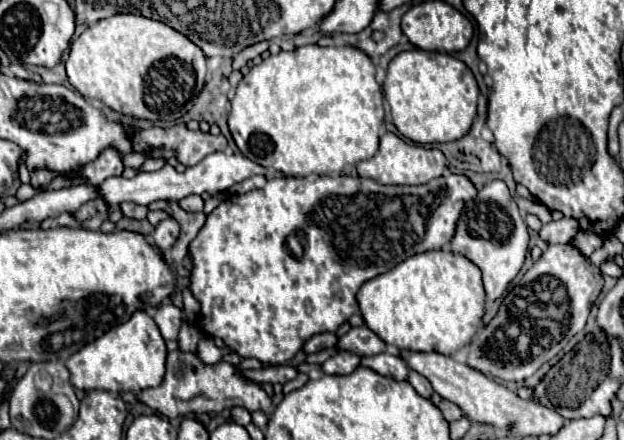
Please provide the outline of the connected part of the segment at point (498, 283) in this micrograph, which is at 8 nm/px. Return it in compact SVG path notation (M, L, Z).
M496 179L484 185L484 191L466 203L452 239L452 251L468 257L482 271L488 299L496 299L506 293L508 283L518 275L524 263L528 251L528 227L504 181Z

